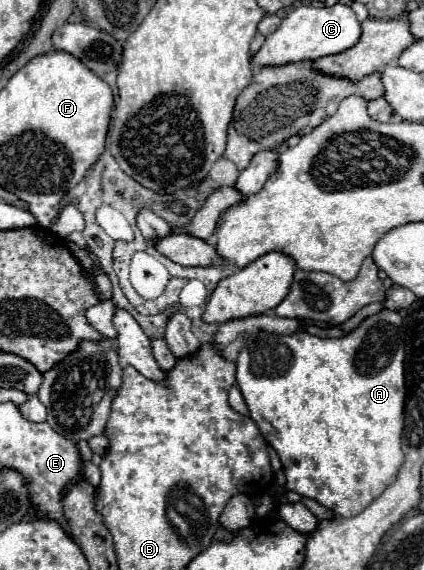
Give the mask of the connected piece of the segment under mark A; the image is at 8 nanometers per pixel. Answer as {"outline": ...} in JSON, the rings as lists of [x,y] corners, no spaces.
{"outline":[[[382,310],[374,316],[368,316],[356,330],[348,332],[342,338],[318,338],[306,332],[296,332],[292,336],[278,336],[278,334],[262,334],[254,340],[250,340],[242,352],[236,358],[236,384],[246,400],[250,418],[256,422],[260,434],[264,440],[278,452],[284,474],[286,474],[286,490],[294,490],[300,496],[312,498],[332,510],[336,516],[352,518],[360,514],[376,496],[384,492],[388,484],[394,482],[402,462],[404,454],[400,448],[402,430],[404,430],[404,334],[402,334],[402,318],[398,312]]]}

